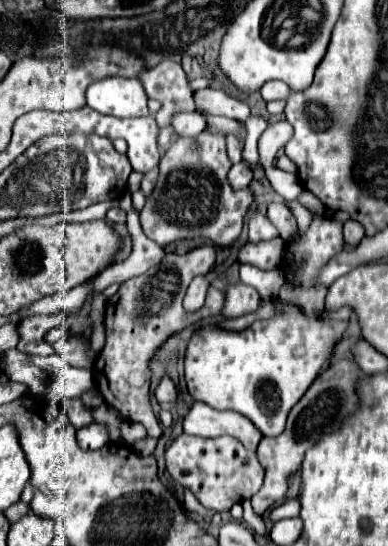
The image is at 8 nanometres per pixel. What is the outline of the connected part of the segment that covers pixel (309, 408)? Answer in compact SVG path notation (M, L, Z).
M341 359L337 363L331 363L313 381L313 385L307 389L303 399L299 399L299 403L289 411L285 431L277 437L261 439L257 447L257 457L265 469L265 483L261 491L251 497L251 505L257 515L263 515L269 507L273 507L277 501L281 501L287 495L289 477L301 467L305 451L311 449L323 435L337 431L347 421L347 417L351 417L361 407L361 399L357 393L359 379L361 379L359 367L353 359Z

